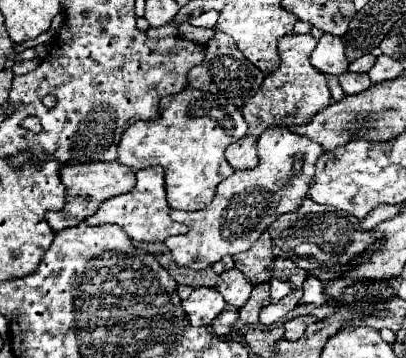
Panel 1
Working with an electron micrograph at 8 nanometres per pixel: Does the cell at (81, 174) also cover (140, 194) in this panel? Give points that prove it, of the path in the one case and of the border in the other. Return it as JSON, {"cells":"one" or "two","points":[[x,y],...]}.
{"cells":"two","points":[[85,221],[87,217],[97,212],[98,206],[105,199],[131,191],[135,187],[136,172]]}

